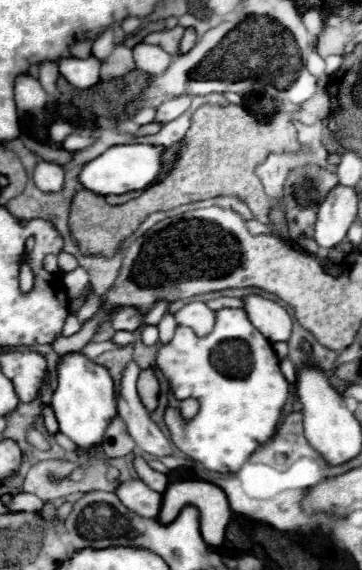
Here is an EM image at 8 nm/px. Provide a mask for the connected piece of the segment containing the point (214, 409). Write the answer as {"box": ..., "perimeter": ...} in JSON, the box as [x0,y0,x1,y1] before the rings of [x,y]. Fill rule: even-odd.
{"box":[156,308,290,472],"perimeter":[[[224,308],[218,312],[214,332],[198,338],[192,328],[176,326],[176,334],[170,344],[162,346],[156,358],[156,366],[166,376],[168,384],[178,398],[196,398],[200,402],[200,410],[194,418],[186,420],[178,408],[166,408],[166,426],[170,430],[172,442],[180,452],[188,458],[200,462],[206,470],[212,472],[238,472],[242,464],[250,458],[250,454],[268,442],[282,416],[282,408],[290,394],[290,384],[286,382],[284,374],[280,372],[280,362],[276,358],[274,348],[270,342],[252,326],[248,314],[236,308]]]}

